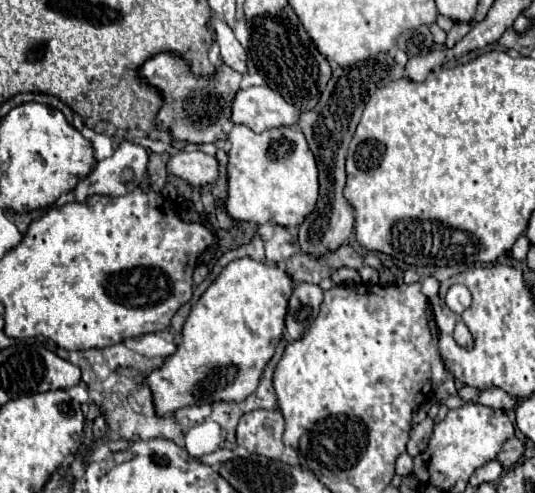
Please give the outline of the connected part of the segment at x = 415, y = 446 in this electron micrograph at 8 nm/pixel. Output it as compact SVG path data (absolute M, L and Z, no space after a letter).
M425 418L419 424L411 426L409 442L407 442L407 454L409 456L417 456L423 450L423 444L427 444L427 436L431 436L431 428L433 428L431 418Z

